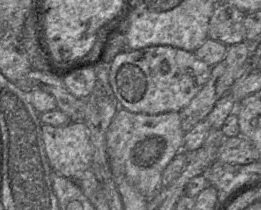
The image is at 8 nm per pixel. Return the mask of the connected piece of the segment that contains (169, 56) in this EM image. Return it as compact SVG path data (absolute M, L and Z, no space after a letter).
M155 45L139 50L125 50L116 55L110 64L109 82L120 107L130 112L180 112L207 83L212 67L200 60L194 52Z

